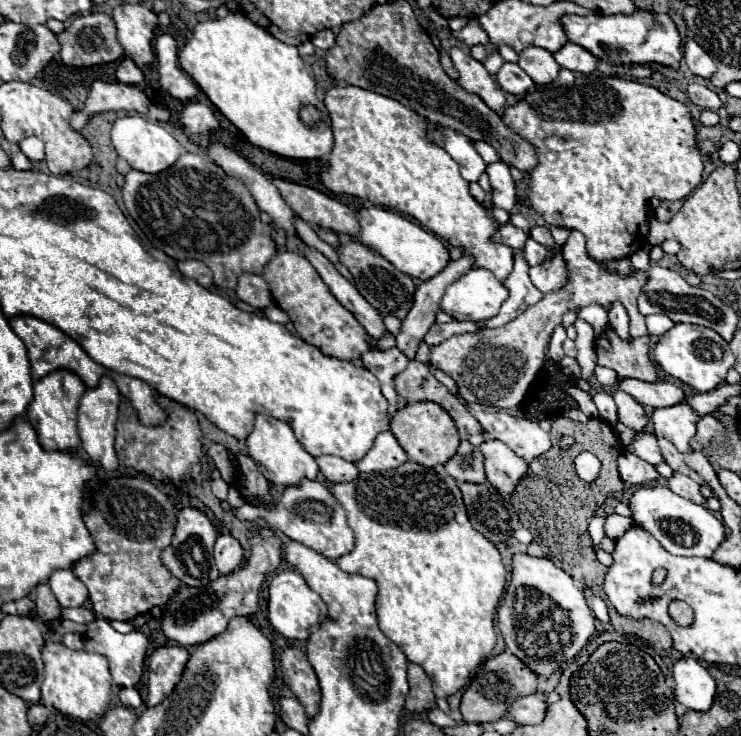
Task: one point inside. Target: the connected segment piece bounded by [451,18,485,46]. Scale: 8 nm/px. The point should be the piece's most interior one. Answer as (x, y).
(472, 34)

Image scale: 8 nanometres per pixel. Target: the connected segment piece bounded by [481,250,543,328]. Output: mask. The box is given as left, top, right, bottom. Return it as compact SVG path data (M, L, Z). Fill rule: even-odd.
M521 250L515 252L515 268L513 268L511 276L503 284L509 290L509 296L503 302L501 312L495 318L491 318L491 320L481 322L485 326L489 326L489 328L499 328L499 326L507 324L509 320L519 316L525 308L529 308L531 304L535 304L543 296L543 292L529 278L529 266L523 260Z

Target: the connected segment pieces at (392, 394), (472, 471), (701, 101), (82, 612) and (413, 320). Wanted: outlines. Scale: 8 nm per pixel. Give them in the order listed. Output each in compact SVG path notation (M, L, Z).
M391 348L387 352L379 352L379 350L371 350L367 354L363 354L363 364L369 372L373 372L377 376L377 380L381 382L381 390L383 390L383 396L387 398L389 402L389 412L387 412L387 418L391 420L399 406L397 406L397 392L395 392L395 384L393 380L405 370L405 366L409 364L409 360L397 350L397 348Z
M461 440L457 454L445 464L445 470L457 482L483 484L485 482L483 462L485 462L485 456L481 456L481 450L473 446L469 440Z
M689 84L687 96L689 96L689 100L693 104L697 104L701 108L707 108L707 110L721 108L721 100L719 100L717 92L711 90L711 88L707 88L705 84Z
M81 606L81 608L61 608L61 618L81 622L81 624L89 624L95 616L93 616L93 612L89 608Z
M465 254L459 260L451 260L445 266L445 270L441 270L437 276L433 276L431 280L423 282L417 288L413 308L409 310L407 318L403 320L401 332L395 336L397 348L409 360L415 358L415 352L417 352L419 342L423 340L425 332L435 324L435 314L439 312L439 302L441 302L441 296L443 296L445 288L453 280L459 280L471 268L475 268L475 260L473 260L473 256Z

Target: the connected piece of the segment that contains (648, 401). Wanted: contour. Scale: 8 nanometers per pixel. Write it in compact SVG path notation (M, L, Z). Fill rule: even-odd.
M621 378L617 384L617 390L623 390L631 394L639 404L643 406L653 406L653 408L665 408L673 406L685 400L685 394L681 388L677 388L673 382L643 382L643 380L633 380L633 378Z

